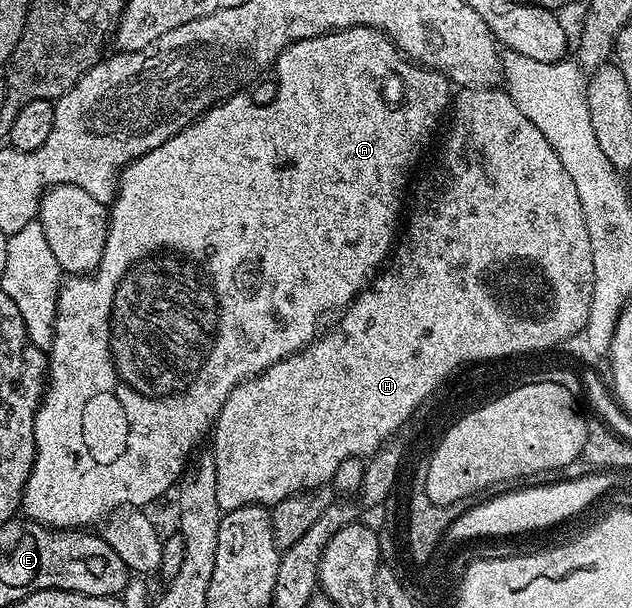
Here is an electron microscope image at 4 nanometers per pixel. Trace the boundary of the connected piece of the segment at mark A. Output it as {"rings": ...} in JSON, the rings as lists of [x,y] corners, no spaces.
{"rings":[[[349,27],[348,29],[338,29],[332,33],[322,33],[320,37],[313,39],[301,39],[293,43],[274,63],[273,74],[275,73],[276,93],[272,95],[271,102],[268,105],[258,105],[251,97],[246,97],[246,92],[240,91],[232,96],[226,97],[224,101],[213,106],[209,111],[205,111],[189,127],[177,131],[173,139],[165,139],[161,147],[153,147],[145,155],[135,157],[126,167],[123,168],[123,174],[119,177],[119,192],[115,194],[114,201],[109,206],[109,216],[107,218],[107,238],[105,239],[105,251],[101,255],[101,263],[96,267],[95,272],[90,275],[71,275],[66,278],[59,286],[59,298],[57,298],[57,311],[55,312],[55,326],[53,327],[53,343],[47,353],[47,383],[45,386],[45,396],[39,410],[35,416],[35,458],[29,479],[23,488],[23,499],[21,502],[21,513],[28,521],[35,521],[39,525],[47,525],[51,529],[78,529],[84,527],[95,527],[104,519],[111,516],[116,509],[124,507],[147,507],[150,501],[155,501],[158,497],[163,497],[167,492],[176,488],[183,469],[187,466],[189,458],[200,448],[203,436],[210,434],[215,428],[215,421],[221,415],[221,407],[225,407],[225,399],[243,381],[248,381],[251,377],[256,377],[258,373],[263,373],[270,365],[293,355],[298,349],[304,349],[306,345],[311,344],[320,332],[319,324],[323,317],[330,313],[338,314],[347,308],[354,301],[362,289],[366,289],[375,278],[375,274],[383,268],[385,262],[390,258],[393,252],[393,246],[397,241],[397,230],[401,225],[401,213],[399,217],[399,208],[404,208],[405,197],[403,201],[403,192],[407,189],[407,180],[411,177],[411,168],[419,161],[419,156],[423,153],[423,148],[427,145],[427,140],[435,133],[435,128],[439,125],[442,117],[448,116],[449,110],[453,105],[453,86],[448,81],[444,73],[438,69],[427,69],[424,65],[417,65],[414,61],[407,60],[395,44],[387,37],[387,34],[381,29],[370,29],[369,27]]]}

